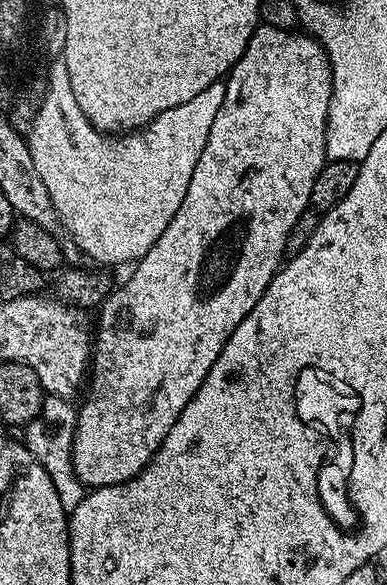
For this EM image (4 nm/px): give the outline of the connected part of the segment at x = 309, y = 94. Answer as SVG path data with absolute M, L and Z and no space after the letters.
M265 25L258 26L252 33L240 61L236 61L236 65L224 80L226 88L224 105L220 105L220 113L216 113L216 121L212 121L212 129L208 129L208 141L204 141L204 153L200 153L200 161L196 161L196 169L192 169L192 181L188 181L188 193L184 193L184 201L180 201L180 209L176 209L176 217L168 221L168 229L160 233L156 245L152 245L152 249L148 249L148 253L144 253L144 257L133 264L134 272L131 273L130 280L115 291L113 288L100 304L100 310L97 312L98 319L96 315L96 334L92 339L92 362L88 368L90 392L87 393L78 415L76 414L72 456L78 478L91 488L127 483L152 461L168 429L176 425L184 405L188 405L196 389L200 389L204 377L208 377L208 369L212 369L216 357L220 357L236 325L240 325L240 321L248 317L256 301L260 301L264 289L268 289L272 277L278 272L286 255L286 242L288 233L292 233L292 225L296 225L300 213L304 213L310 207L312 181L316 181L320 169L328 161L326 158L326 118L332 97L332 69L326 51L318 44L318 40L309 33L298 34L297 30L285 31Z

